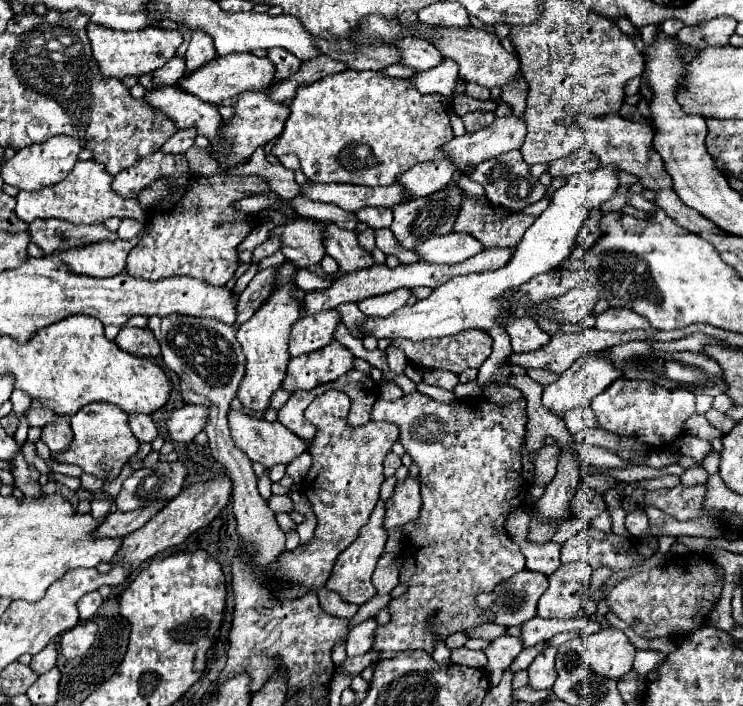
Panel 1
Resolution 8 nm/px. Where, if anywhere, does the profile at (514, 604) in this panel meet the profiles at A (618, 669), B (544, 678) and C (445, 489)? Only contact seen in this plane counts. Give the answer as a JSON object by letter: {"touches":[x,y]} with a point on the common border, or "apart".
{"A":"apart","B":"apart","C":{"touches":[492,590]}}

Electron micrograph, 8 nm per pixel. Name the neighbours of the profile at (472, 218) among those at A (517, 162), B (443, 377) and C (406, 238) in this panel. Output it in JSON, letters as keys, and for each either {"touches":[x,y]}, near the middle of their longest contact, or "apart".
{"A":{"touches":[500,206]},"B":"apart","C":{"touches":[457,213]}}

